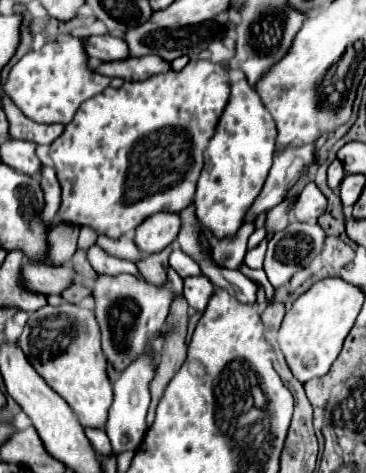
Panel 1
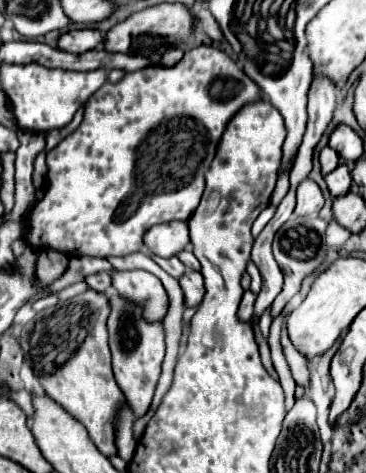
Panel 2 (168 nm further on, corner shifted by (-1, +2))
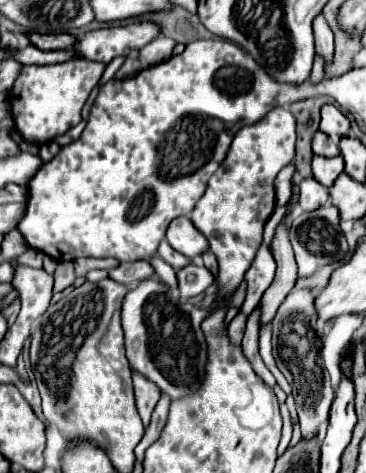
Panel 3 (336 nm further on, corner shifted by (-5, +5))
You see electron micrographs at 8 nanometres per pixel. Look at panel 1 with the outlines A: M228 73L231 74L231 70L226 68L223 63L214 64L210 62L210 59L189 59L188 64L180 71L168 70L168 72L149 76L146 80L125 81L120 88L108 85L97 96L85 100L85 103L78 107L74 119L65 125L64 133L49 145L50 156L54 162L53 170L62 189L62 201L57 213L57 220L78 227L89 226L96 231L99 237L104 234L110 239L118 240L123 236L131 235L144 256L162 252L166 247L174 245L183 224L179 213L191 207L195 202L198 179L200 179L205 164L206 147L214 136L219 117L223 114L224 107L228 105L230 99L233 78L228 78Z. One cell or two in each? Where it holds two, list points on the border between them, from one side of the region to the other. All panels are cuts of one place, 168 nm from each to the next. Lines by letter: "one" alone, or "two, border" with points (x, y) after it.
A: two, border (178, 214), (168, 211), (152, 214), (135, 229), (132, 235)

